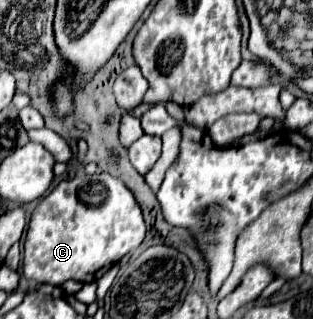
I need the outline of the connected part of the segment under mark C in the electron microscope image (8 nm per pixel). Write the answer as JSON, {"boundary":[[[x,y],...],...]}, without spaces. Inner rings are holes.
{"boundary":[[[105,173],[77,175],[61,181],[31,213],[23,275],[33,283],[63,285],[67,279],[81,283],[97,281],[123,255],[135,251],[145,239],[145,219],[135,195],[127,185]]]}

